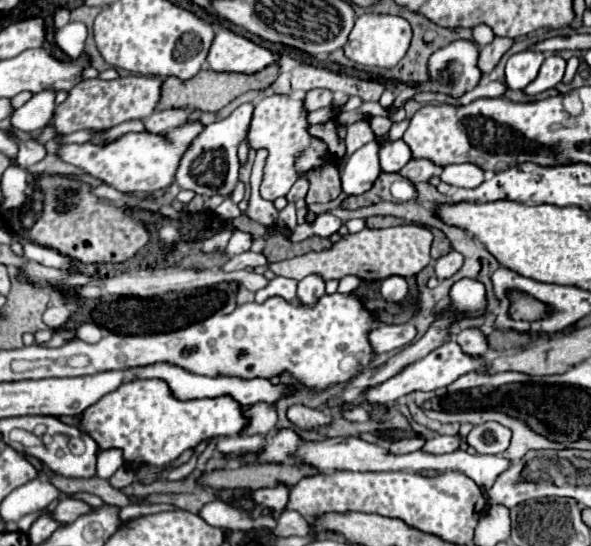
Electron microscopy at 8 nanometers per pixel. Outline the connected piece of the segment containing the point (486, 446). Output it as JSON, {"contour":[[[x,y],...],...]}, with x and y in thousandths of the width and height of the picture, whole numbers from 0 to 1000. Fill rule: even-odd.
{"contour":[[[836,771],[812,775],[792,793],[788,808],[809,830],[843,833],[843,830],[856,826],[856,819],[863,815],[863,786],[846,775],[836,775]]]}

